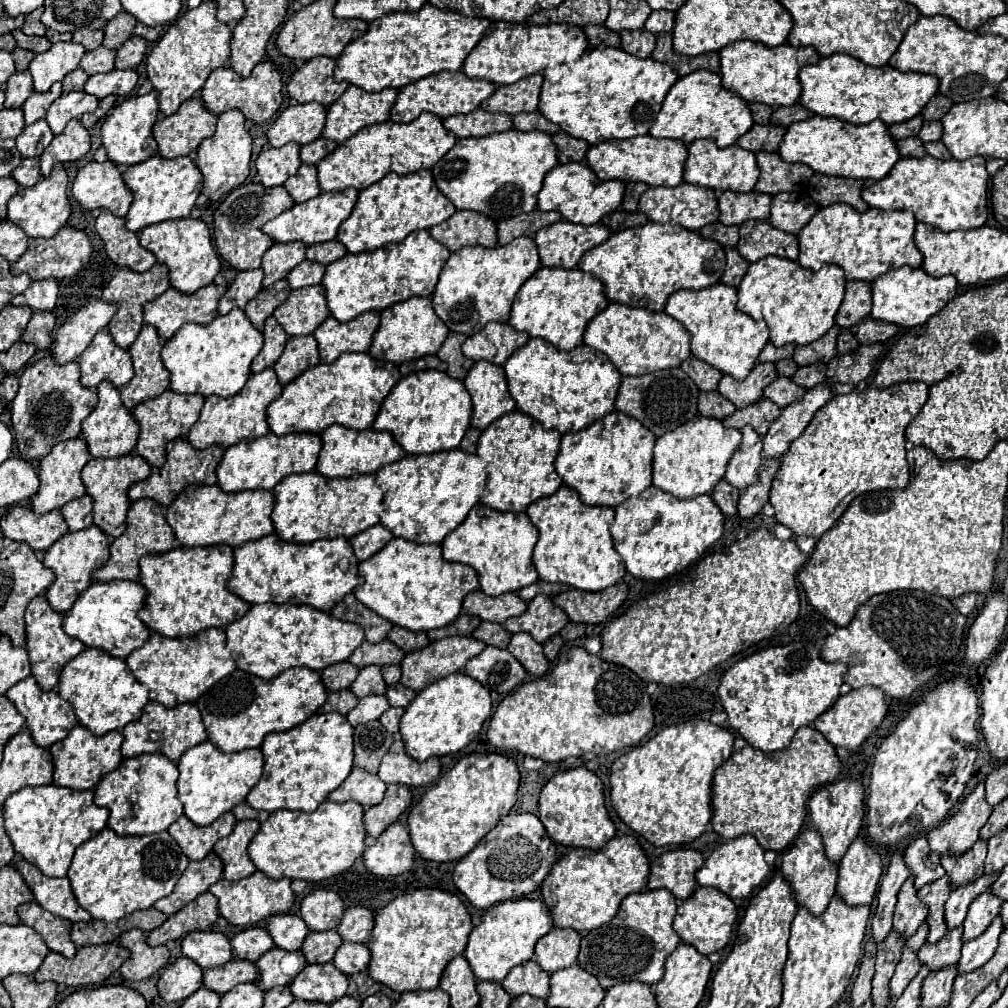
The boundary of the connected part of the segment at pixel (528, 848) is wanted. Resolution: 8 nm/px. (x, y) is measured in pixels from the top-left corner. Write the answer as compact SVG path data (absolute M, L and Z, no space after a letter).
M507 814L469 854L457 862L453 882L475 908L489 908L535 892L555 860L555 842L549 840L535 814Z

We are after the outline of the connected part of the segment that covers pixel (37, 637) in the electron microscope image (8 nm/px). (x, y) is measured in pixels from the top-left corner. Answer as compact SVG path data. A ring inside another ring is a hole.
M45 596L33 598L25 610L25 634L27 634L25 648L27 648L27 654L31 660L31 674L35 676L41 690L53 690L59 682L59 674L61 674L65 662L75 658L85 648L85 646L81 646L81 642L77 642L75 638L69 638L63 632L61 622L63 622L63 614L57 614L55 610L51 610Z

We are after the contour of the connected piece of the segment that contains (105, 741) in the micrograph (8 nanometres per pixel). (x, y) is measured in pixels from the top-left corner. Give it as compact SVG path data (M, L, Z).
M75 726L65 740L49 748L51 758L53 758L53 784L65 786L71 790L93 790L97 782L101 780L101 776L109 770L115 770L119 762L123 760L121 742L123 742L121 732L109 732L105 736L95 736L83 726Z

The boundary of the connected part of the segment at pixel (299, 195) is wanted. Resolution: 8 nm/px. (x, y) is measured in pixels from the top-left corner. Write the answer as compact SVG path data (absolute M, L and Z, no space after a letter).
M301 164L297 174L291 176L283 186L293 202L307 202L313 196L321 194L321 188L317 184L317 170L313 164Z

